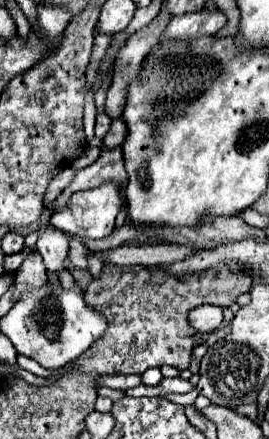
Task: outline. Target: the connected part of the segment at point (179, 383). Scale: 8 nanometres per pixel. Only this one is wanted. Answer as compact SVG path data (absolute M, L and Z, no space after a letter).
M163 378L161 384L157 386L137 386L137 388L129 388L125 390L127 396L163 396L169 392L177 392L177 394L185 394L191 392L195 386L189 380L183 378Z

